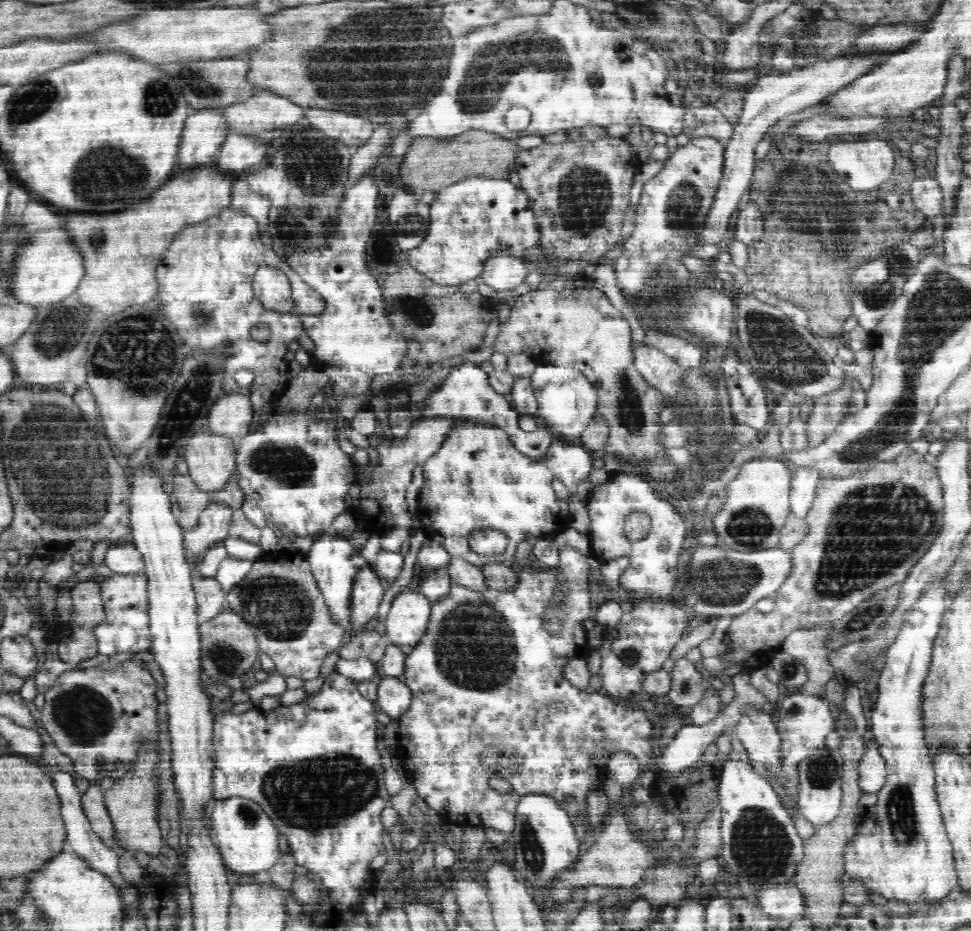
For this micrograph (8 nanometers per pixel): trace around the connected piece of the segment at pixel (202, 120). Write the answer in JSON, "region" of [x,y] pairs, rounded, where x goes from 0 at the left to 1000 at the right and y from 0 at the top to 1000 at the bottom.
{"region":[[[227,116],[199,119],[192,129],[183,157],[182,180],[216,174],[233,150],[236,142],[233,132]]]}

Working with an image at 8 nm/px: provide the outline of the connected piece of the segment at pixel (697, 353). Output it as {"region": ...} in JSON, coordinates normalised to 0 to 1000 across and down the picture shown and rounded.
{"region":[[[669,350],[665,352],[664,368],[696,386],[696,389],[700,392],[715,393],[723,389],[723,385],[727,385],[723,380],[723,374],[717,367],[694,361],[692,357],[684,359],[682,354],[669,352]]]}

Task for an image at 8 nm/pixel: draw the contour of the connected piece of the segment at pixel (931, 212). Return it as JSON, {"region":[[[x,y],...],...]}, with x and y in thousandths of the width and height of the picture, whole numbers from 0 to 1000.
{"region":[[[962,187],[943,191],[939,195],[939,213],[943,223],[952,229],[954,234],[960,235],[970,228],[970,202]]]}

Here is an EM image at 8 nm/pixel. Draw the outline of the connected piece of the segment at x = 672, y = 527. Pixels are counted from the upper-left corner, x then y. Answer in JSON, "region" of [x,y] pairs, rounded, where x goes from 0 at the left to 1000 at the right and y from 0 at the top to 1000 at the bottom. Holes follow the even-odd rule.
{"region":[[[637,506],[636,513],[628,513],[620,524],[610,528],[610,550],[607,576],[610,579],[610,595],[615,602],[645,599],[649,608],[639,620],[641,634],[671,636],[678,640],[688,640],[696,632],[698,619],[698,597],[706,580],[706,563],[702,553],[696,550],[698,541],[679,530],[669,518],[661,516],[658,508]],[[651,549],[664,550],[670,557],[669,574],[664,579],[649,583],[644,574],[644,562]]]}

